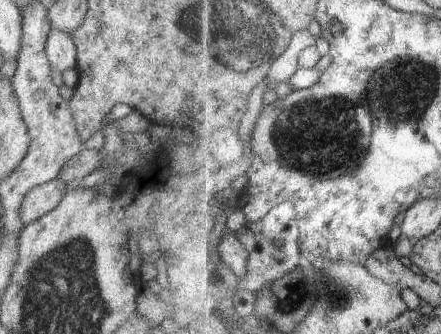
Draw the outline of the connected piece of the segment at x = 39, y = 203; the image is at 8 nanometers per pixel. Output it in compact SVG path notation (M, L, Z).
M56 178L29 191L24 196L24 201L19 211L21 220L28 224L51 212L62 201L67 186L68 184L64 181Z

